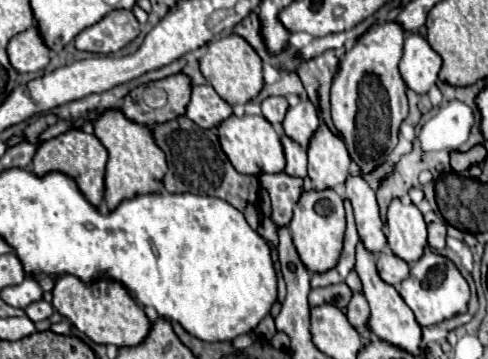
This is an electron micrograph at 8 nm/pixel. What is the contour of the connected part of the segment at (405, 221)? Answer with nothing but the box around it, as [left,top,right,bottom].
[386,198,426,264]

